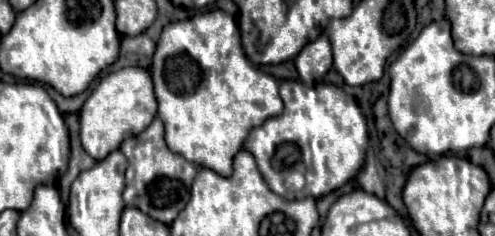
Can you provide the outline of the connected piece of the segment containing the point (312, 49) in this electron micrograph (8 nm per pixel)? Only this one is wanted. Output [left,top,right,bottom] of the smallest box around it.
[294,34,332,86]

